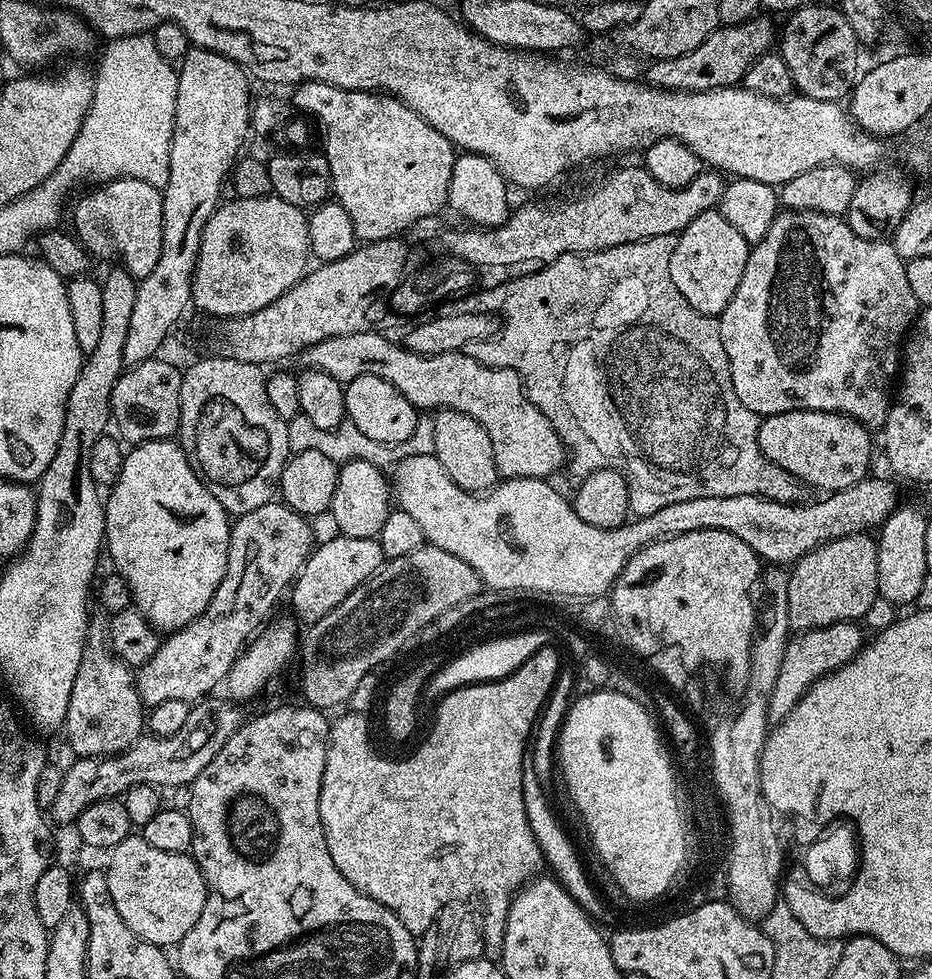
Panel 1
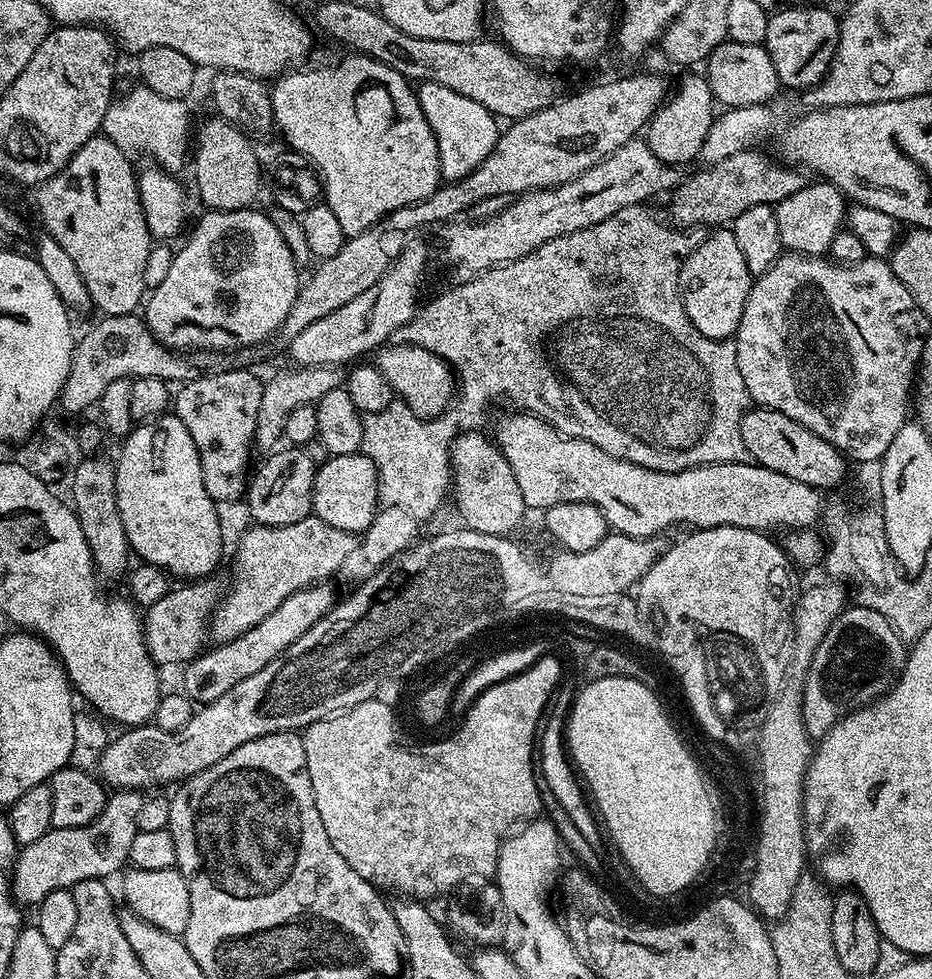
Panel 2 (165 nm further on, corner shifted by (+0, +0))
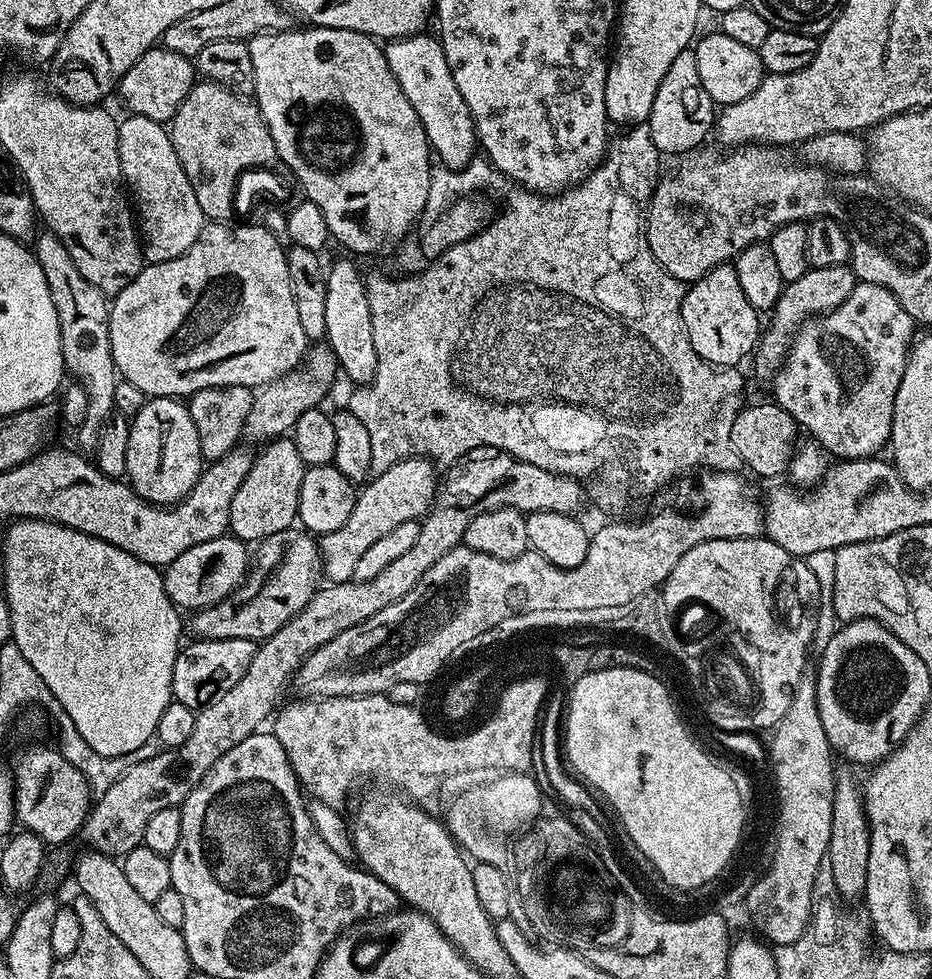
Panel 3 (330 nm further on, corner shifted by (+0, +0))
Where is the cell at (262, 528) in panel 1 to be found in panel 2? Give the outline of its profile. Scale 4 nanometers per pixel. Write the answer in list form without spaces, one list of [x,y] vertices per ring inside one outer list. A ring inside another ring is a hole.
[[[315,516],[302,518],[302,522],[294,522],[290,526],[266,526],[253,523],[240,536],[236,544],[236,561],[232,564],[232,584],[227,585],[226,591],[212,613],[210,636],[216,644],[225,644],[258,626],[266,614],[274,614],[290,594],[303,588],[310,588],[313,584],[331,581],[332,575],[358,552],[358,540],[355,535],[346,530],[338,530]]]

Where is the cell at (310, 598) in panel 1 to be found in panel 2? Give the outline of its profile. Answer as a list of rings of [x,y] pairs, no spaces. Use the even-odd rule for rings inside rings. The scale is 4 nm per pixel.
[[[321,582],[290,594],[290,598],[286,598],[286,602],[282,602],[282,606],[274,610],[274,614],[266,614],[266,618],[262,618],[258,626],[246,630],[246,634],[225,644],[216,644],[211,647],[212,650],[205,650],[189,660],[183,669],[184,695],[191,698],[196,706],[212,704],[222,698],[226,690],[234,690],[234,686],[238,686],[242,678],[250,678],[250,674],[258,674],[262,666],[270,666],[270,662],[274,662],[278,654],[298,642],[298,638],[302,638],[302,634],[306,634],[306,630],[310,630],[310,626],[314,626],[314,622],[321,620],[337,603],[338,596],[332,593],[332,586],[331,583]]]

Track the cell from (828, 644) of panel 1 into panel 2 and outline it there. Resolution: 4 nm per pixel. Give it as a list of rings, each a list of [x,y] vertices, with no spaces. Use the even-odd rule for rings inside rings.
[[[845,607],[830,630],[826,630],[826,638],[822,638],[810,662],[802,698],[802,718],[808,735],[825,736],[843,716],[879,700],[896,683],[905,659],[905,641],[878,610]]]

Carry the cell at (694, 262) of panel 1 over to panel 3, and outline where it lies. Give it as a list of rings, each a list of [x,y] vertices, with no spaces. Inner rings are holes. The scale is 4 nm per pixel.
[[[731,263],[720,264],[714,270],[710,270],[702,278],[691,281],[687,285],[684,301],[682,302],[682,322],[690,340],[690,346],[713,366],[736,366],[739,360],[744,360],[753,355],[762,335],[762,316],[754,306],[750,306],[746,294],[742,294],[742,286],[738,282],[738,274]]]

